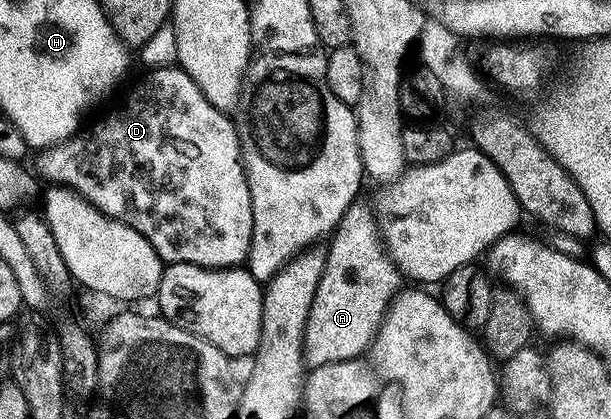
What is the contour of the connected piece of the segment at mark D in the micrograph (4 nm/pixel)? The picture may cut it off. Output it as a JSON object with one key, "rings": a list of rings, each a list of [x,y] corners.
{"rings":[[[173,67],[173,69],[156,69],[153,73],[148,73],[132,90],[128,93],[128,98],[117,107],[113,113],[105,115],[101,121],[96,121],[88,130],[77,132],[75,135],[68,138],[67,141],[61,141],[59,145],[54,145],[50,149],[45,149],[39,154],[40,157],[40,173],[39,176],[45,177],[48,183],[52,185],[63,185],[65,189],[73,189],[82,199],[89,201],[98,211],[102,211],[108,217],[113,217],[115,221],[121,221],[123,225],[134,227],[134,231],[138,231],[138,235],[142,235],[142,239],[146,239],[146,243],[150,243],[150,247],[154,247],[154,251],[160,256],[160,260],[165,263],[177,261],[178,263],[190,263],[191,265],[200,265],[204,269],[231,269],[240,267],[247,262],[248,252],[250,251],[250,243],[252,242],[252,232],[254,231],[254,211],[252,210],[252,200],[250,199],[250,187],[248,186],[248,177],[244,174],[244,158],[240,152],[241,134],[232,126],[232,121],[225,110],[214,107],[214,103],[210,103],[210,99],[206,99],[206,95],[202,95],[202,91],[198,87],[198,83],[194,83],[194,79],[190,79],[190,75],[185,69]]]}

